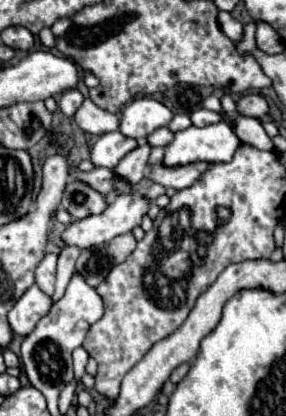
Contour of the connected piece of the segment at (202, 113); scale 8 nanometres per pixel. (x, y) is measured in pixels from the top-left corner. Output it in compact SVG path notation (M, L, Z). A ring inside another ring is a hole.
M198 108L198 110L194 110L190 114L190 120L192 120L192 126L208 126L208 124L220 122L224 118L218 112L212 112L212 110L206 110L206 108Z

